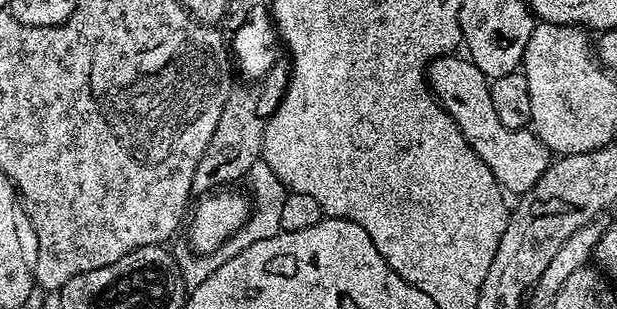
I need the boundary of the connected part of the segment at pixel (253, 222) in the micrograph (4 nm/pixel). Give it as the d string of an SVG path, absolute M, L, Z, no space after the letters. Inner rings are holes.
M261 158L249 168L246 175L247 182L249 186L247 186L247 189L252 193L250 216L244 226L232 238L226 239L220 247L209 253L198 253L185 241L178 242L174 248L172 247L172 255L181 270L182 280L185 282L187 289L195 288L204 282L208 275L214 273L228 258L234 257L245 246L252 245L253 242L263 241L264 238L272 238L281 232L281 209L284 206L284 198L288 194L286 187L276 178L276 174L272 173L272 168L268 166L266 160ZM252 191L254 191L254 196Z

